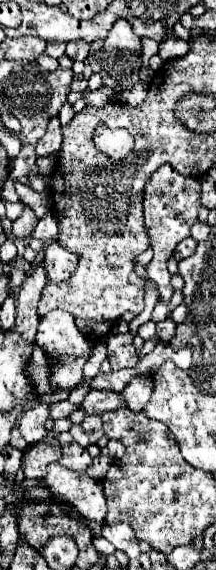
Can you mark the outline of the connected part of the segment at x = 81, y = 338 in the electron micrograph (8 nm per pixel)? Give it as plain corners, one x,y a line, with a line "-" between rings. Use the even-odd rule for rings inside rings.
51,311
47,315
43,315
39,319
39,327
37,327
37,345
41,345
49,359
53,361
51,365
51,379
55,383
59,383
61,389
69,391
77,385
77,381
83,375
83,365
89,359
91,353
91,343
87,341
87,337
83,333
77,331
73,317
67,311

